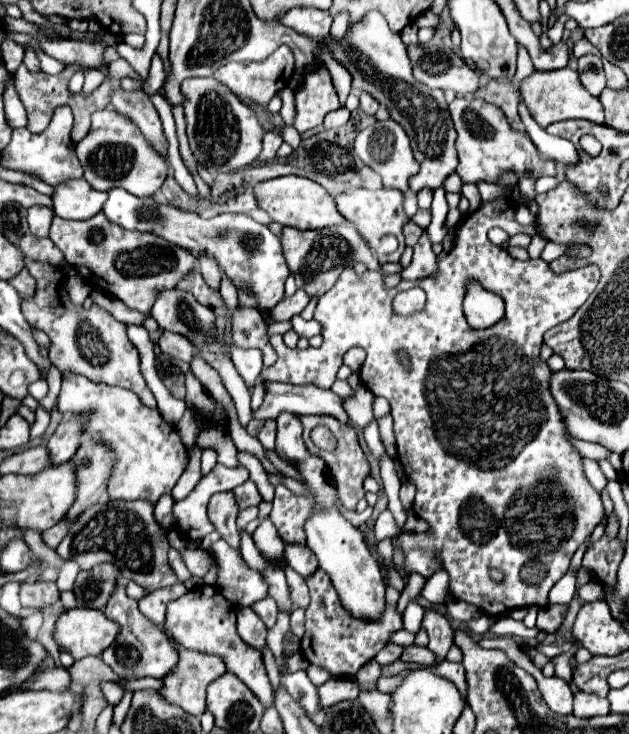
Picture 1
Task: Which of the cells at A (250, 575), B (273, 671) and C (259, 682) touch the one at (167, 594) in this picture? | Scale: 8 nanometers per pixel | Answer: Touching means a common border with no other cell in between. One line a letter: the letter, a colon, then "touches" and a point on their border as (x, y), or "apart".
A: apart
B: apart
C: touches (166, 606)

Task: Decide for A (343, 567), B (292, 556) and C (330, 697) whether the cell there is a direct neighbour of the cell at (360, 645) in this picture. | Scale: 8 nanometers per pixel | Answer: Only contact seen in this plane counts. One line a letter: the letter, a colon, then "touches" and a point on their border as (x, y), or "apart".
A: touches (345, 607)
B: touches (313, 573)
C: touches (343, 677)

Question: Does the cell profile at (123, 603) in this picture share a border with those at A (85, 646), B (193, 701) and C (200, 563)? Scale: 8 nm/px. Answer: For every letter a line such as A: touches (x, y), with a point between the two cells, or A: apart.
A: touches (117, 633)
B: touches (176, 664)
C: apart

